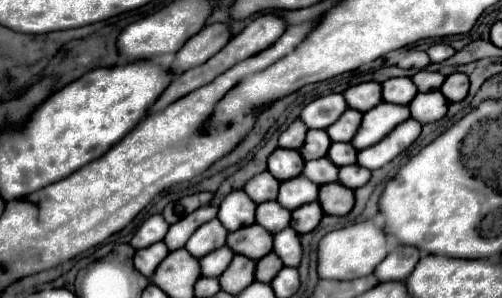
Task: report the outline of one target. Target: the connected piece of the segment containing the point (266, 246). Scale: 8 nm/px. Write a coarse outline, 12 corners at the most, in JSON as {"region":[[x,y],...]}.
{"region":[[253,224],[227,236],[235,254],[261,260],[273,236]]}

